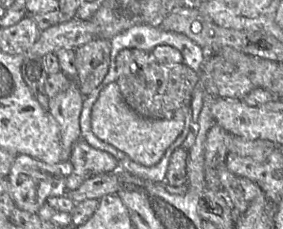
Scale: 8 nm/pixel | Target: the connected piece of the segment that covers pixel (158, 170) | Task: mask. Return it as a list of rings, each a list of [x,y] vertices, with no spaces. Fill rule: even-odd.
[[[192,110],[189,111],[185,118],[185,126],[180,136],[167,149],[161,161],[154,166],[144,166],[132,161],[127,155],[124,160],[120,162],[120,169],[127,171],[141,179],[148,180],[154,183],[166,184],[166,173],[170,162],[170,157],[173,152],[182,147],[188,133],[191,129]]]

